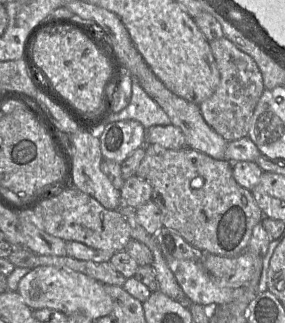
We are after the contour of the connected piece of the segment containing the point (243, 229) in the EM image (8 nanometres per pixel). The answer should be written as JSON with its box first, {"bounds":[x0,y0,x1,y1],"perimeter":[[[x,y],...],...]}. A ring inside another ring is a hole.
{"bounds":[136,144,264,257],"perimeter":[[[145,144],[144,147],[145,155],[137,168],[136,176],[151,185],[152,200],[161,211],[163,226],[175,231],[206,254],[235,257],[243,253],[248,247],[253,228],[262,222],[264,216],[252,192],[234,179],[233,163],[226,159],[214,159],[190,147],[179,150],[166,149],[158,144]]]}

